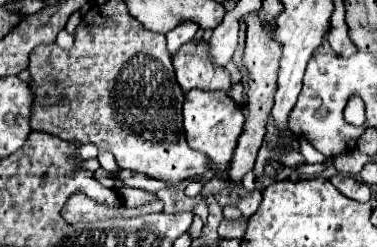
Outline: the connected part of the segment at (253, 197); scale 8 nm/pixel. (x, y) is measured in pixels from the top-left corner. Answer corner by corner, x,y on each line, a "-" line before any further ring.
253,190
253,192
249,192
249,194
241,194
235,206
239,208
239,212
241,212
245,218
249,218
249,216
259,208
259,200
261,200
261,192
259,192
259,190

